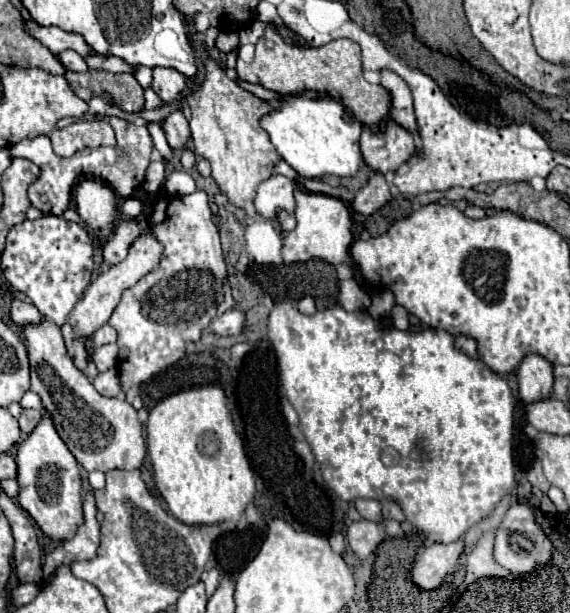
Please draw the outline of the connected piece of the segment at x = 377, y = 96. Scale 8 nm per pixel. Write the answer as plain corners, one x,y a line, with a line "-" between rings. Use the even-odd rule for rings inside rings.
254,20
250,26
240,30
240,44
252,44
256,48
252,64
246,64
240,58
236,62
236,72
240,80
260,84
268,90
282,94
296,94
302,90
328,92
334,100
342,102
348,108
348,118
358,118
372,130
378,130
378,124
388,118
390,94
380,84
370,84
364,80
361,49
356,42
344,38
320,48
298,48
286,44
272,22
-
266,40
274,42
272,48
266,48

